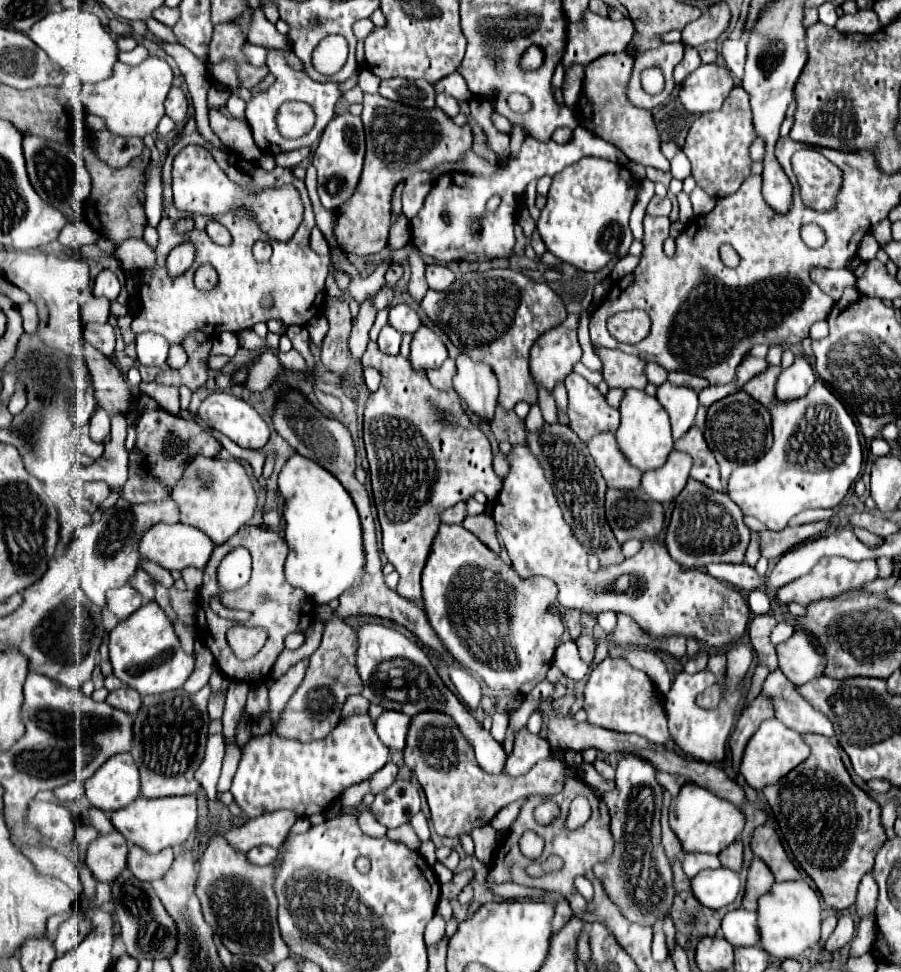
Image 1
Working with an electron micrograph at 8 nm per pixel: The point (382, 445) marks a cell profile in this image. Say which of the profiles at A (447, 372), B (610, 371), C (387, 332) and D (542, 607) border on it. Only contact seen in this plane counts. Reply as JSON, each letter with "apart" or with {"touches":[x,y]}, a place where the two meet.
{"A":{"touches":[433,386]},"B":"apart","C":{"touches":[383,352]},"D":{"touches":[426,561]}}

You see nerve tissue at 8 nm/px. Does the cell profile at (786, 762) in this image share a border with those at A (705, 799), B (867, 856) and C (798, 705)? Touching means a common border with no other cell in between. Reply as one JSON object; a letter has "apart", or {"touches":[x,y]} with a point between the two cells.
{"A":"apart","B":{"touches":[795,766]},"C":{"touches":[787,725]}}

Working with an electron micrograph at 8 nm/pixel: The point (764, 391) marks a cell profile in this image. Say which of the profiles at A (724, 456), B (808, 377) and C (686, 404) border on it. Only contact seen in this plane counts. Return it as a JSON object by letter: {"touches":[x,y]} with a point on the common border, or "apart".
{"A":{"touches":[753,397]},"B":{"touches":[776,381]},"C":"apart"}

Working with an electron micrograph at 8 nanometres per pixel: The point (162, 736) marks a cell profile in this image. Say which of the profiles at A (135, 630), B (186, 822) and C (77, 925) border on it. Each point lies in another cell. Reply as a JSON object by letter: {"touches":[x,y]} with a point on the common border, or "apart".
{"A":{"touches":[162,692]},"B":{"touches":[161,797]},"C":"apart"}

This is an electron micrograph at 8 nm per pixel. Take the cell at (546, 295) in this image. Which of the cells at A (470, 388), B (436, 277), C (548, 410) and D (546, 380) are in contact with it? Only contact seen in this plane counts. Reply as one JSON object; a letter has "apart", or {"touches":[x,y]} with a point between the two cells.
{"A":{"touches":[491,371]},"B":{"touches":[444,289]},"C":{"touches":[537,395]},"D":{"touches":[531,348]}}

